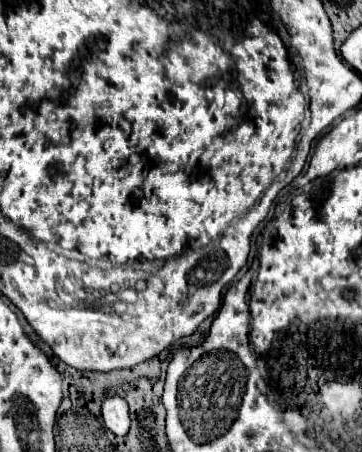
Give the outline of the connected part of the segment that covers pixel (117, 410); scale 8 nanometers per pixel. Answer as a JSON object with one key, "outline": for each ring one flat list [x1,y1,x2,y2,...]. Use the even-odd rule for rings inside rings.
{"outline":[[108,396,102,402,102,416,106,422,106,428,112,430,116,436,126,436,130,430,130,414,128,404,120,396]]}

